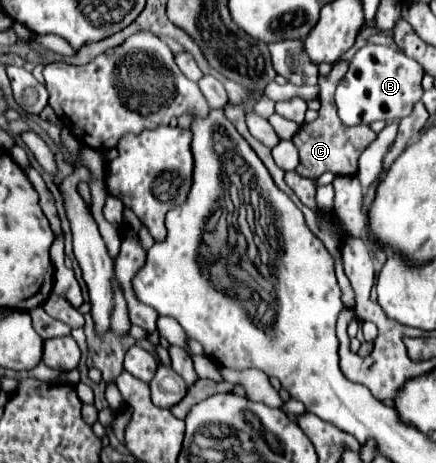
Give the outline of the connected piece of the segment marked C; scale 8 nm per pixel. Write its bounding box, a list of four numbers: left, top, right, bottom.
[292,60,376,178]

